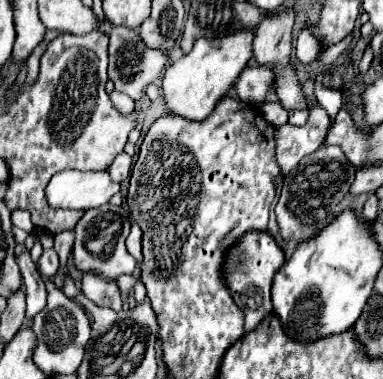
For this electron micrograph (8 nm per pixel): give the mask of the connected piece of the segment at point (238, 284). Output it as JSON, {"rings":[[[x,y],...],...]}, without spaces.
{"rings":[[[248,231],[226,251],[222,275],[234,303],[244,313],[246,331],[252,331],[260,323],[260,319],[264,319],[264,315],[272,311],[272,301],[270,301],[272,277],[278,271],[278,267],[284,265],[284,261],[286,261],[284,251],[268,231]]]}

